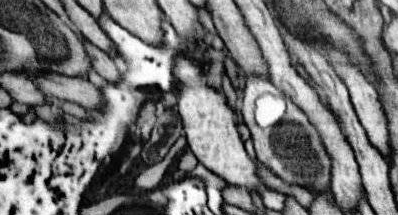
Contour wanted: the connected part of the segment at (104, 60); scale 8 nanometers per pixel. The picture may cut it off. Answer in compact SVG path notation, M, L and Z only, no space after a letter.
M83 38L83 46L85 46L87 56L91 58L93 70L95 70L101 78L105 78L107 82L117 82L121 74L119 74L119 66L115 64L115 60L113 60L107 52L103 52L101 48L95 48L95 44L91 44L91 42L85 40L85 38Z

